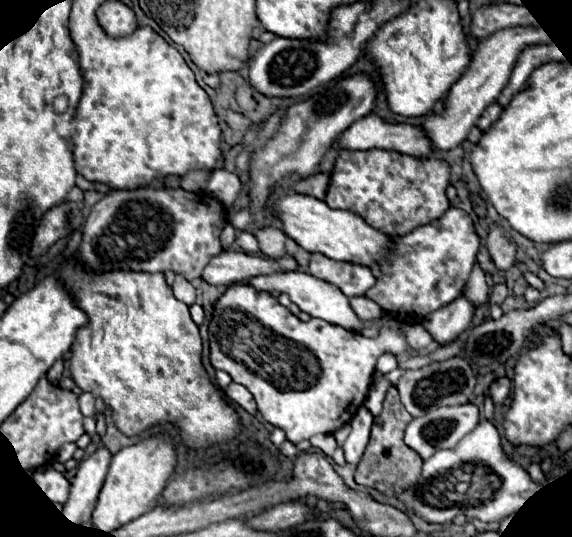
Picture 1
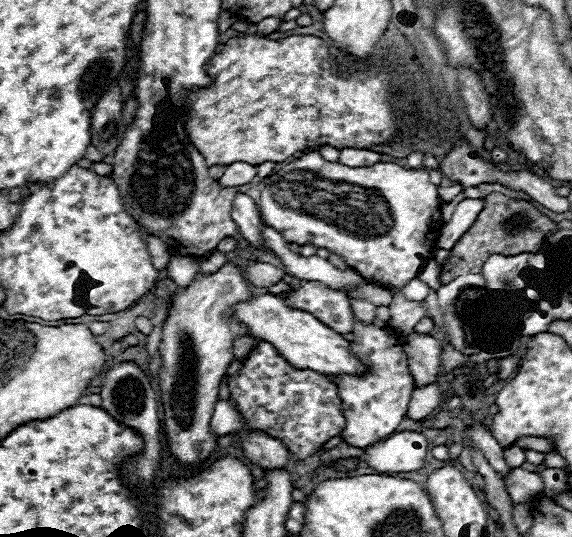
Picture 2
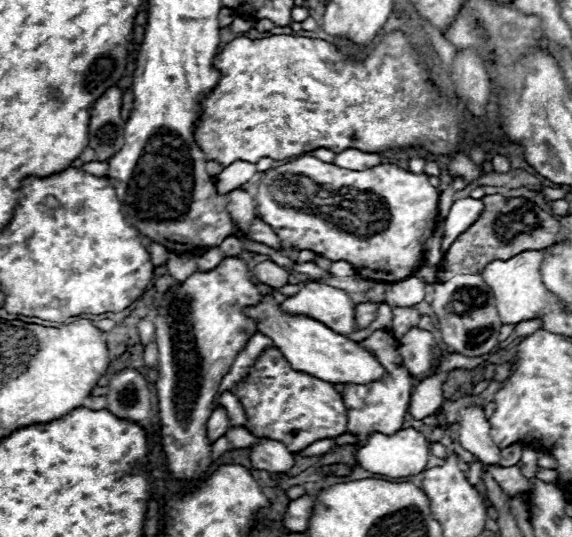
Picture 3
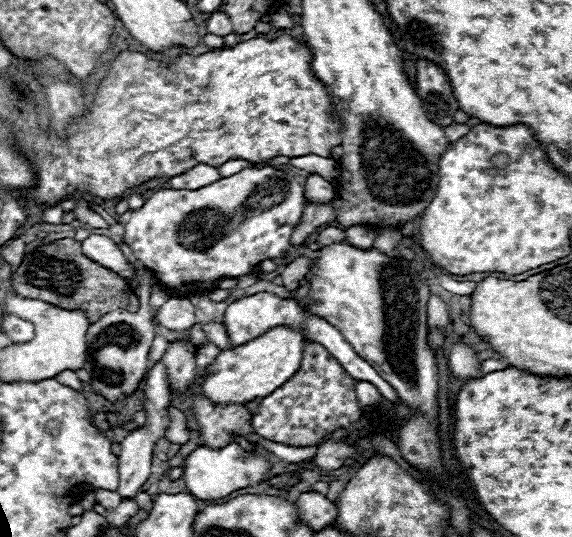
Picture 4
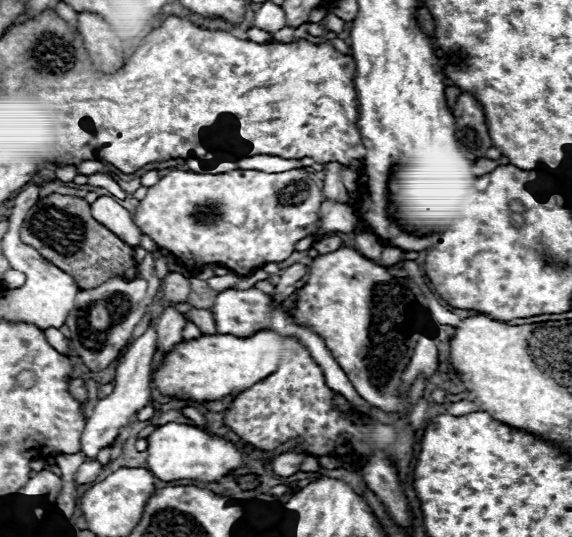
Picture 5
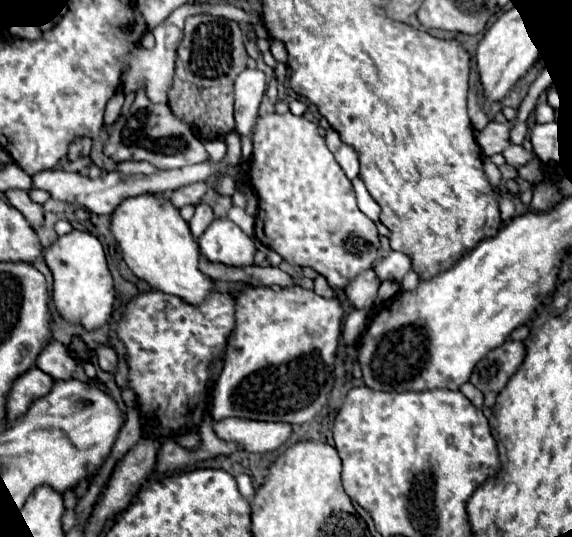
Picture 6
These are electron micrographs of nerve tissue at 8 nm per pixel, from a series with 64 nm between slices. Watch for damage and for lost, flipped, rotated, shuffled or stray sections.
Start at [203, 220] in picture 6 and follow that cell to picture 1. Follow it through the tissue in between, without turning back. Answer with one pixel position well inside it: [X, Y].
[367, 309]

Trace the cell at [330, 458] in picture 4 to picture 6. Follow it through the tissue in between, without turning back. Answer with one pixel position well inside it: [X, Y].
[106, 357]

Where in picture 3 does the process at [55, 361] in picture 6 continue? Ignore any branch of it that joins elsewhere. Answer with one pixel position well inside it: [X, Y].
[298, 512]

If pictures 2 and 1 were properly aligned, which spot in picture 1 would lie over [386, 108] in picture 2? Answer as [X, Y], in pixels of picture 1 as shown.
[223, 447]

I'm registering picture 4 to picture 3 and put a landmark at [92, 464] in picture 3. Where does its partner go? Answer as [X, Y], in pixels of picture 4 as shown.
[514, 421]

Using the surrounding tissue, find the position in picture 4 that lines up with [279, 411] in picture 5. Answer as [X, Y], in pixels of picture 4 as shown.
[308, 410]

